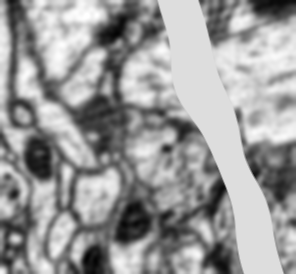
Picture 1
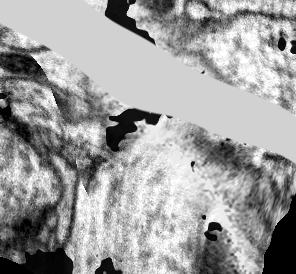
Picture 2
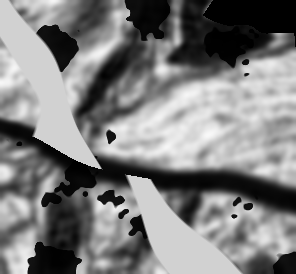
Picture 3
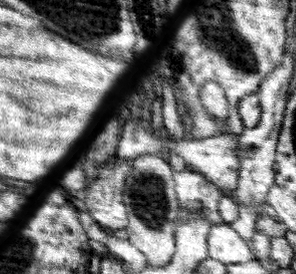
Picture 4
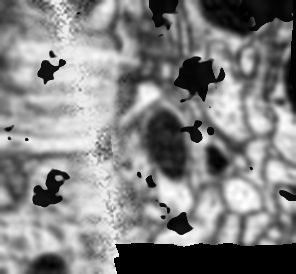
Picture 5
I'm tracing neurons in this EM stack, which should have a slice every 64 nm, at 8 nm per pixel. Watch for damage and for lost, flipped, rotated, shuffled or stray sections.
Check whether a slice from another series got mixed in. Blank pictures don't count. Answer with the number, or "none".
none

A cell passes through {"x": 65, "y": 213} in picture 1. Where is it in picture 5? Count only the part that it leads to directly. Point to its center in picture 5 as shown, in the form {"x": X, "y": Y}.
{"x": 244, "y": 197}

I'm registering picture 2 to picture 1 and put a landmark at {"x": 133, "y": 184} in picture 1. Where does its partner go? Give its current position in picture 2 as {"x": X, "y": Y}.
{"x": 66, "y": 103}

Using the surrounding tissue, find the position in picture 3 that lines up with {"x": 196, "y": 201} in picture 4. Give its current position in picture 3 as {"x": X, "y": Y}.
{"x": 16, "y": 231}

